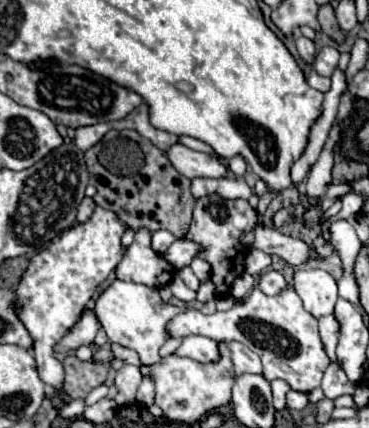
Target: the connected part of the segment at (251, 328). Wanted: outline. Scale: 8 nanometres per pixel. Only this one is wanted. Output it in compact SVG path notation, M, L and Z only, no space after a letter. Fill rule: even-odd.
M293 285L283 293L269 297L259 287L245 297L243 305L233 305L229 311L217 311L213 315L203 315L201 311L185 311L169 321L169 337L185 335L205 335L215 341L239 341L259 355L263 363L263 377L267 381L283 379L291 389L309 393L321 385L321 377L331 363L317 331L317 319L305 311Z

